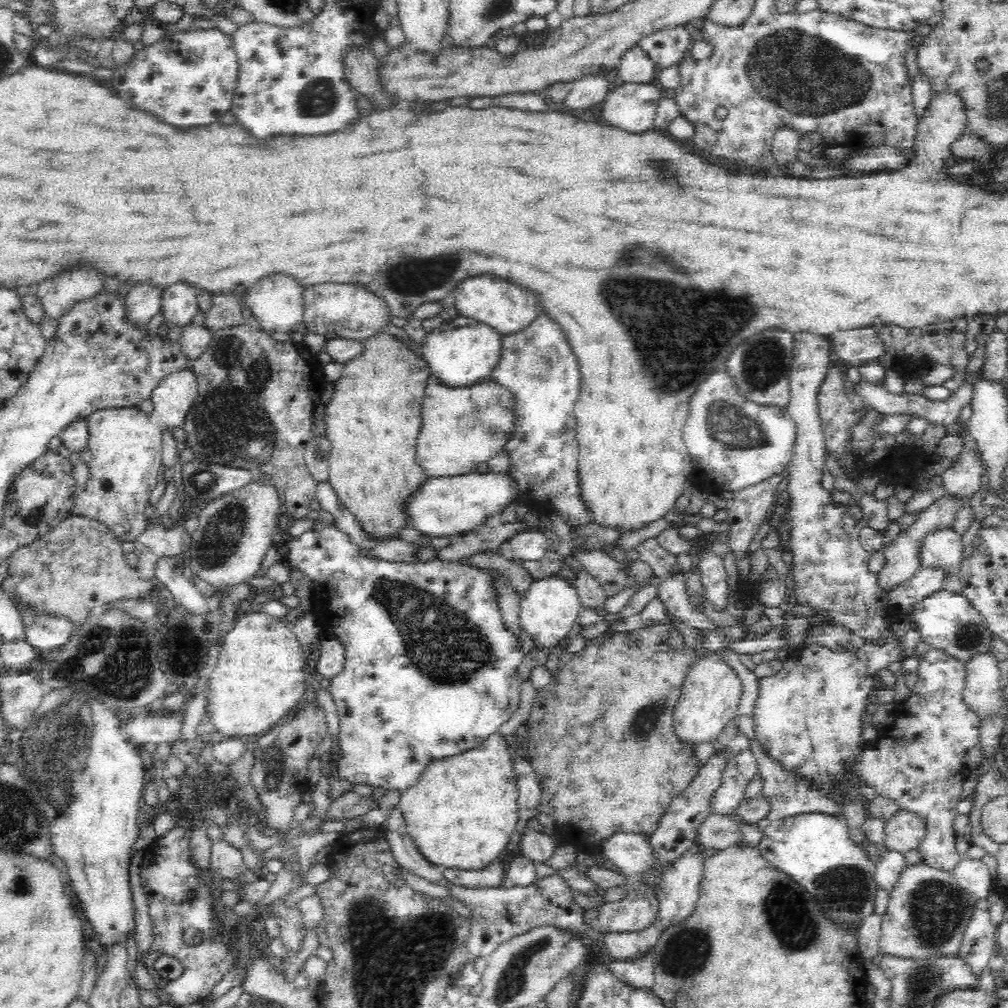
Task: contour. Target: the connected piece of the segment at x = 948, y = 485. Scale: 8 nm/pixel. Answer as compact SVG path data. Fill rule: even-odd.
M962 448L942 476L945 492L955 496L972 496L981 487L984 466L981 453L974 448Z

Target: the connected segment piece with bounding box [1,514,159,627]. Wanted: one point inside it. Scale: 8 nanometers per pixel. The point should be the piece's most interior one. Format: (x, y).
(79, 565)

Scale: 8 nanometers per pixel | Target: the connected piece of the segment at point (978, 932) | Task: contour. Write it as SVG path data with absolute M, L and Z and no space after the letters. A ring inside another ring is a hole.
M976 899L972 917L966 925L966 932L964 932L962 944L957 953L978 974L990 966L989 962L997 945L997 932L991 924L989 909L986 899Z

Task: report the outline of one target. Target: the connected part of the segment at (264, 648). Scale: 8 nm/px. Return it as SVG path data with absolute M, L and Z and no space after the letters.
M246 608L236 619L234 626L230 629L230 632L224 636L222 646L218 650L218 660L216 660L216 666L212 670L211 675L209 676L209 694L208 694L208 712L211 717L212 724L214 726L213 732L222 732L224 736L250 736L257 734L259 732L265 732L272 725L277 725L281 723L283 719L289 717L290 713L299 708L301 704L302 696L306 692L306 674L304 673L304 658L305 658L305 649L301 642L297 639L297 636L294 634L292 625L288 625L286 621L282 619L274 618L270 616L266 611L260 610L251 610Z

